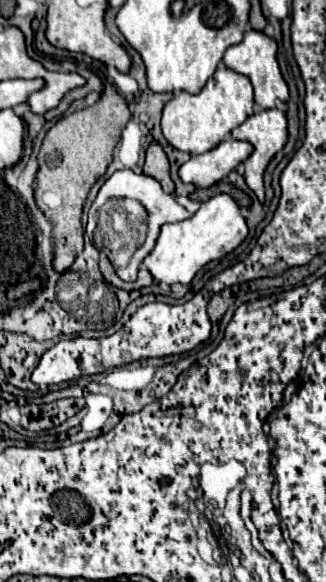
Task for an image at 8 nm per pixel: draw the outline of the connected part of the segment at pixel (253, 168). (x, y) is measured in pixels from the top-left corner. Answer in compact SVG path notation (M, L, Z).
M276 108L260 110L252 114L244 124L234 128L232 138L246 140L254 146L254 154L244 162L244 178L248 188L258 196L258 200L264 202L264 170L274 154L286 144L286 116Z

